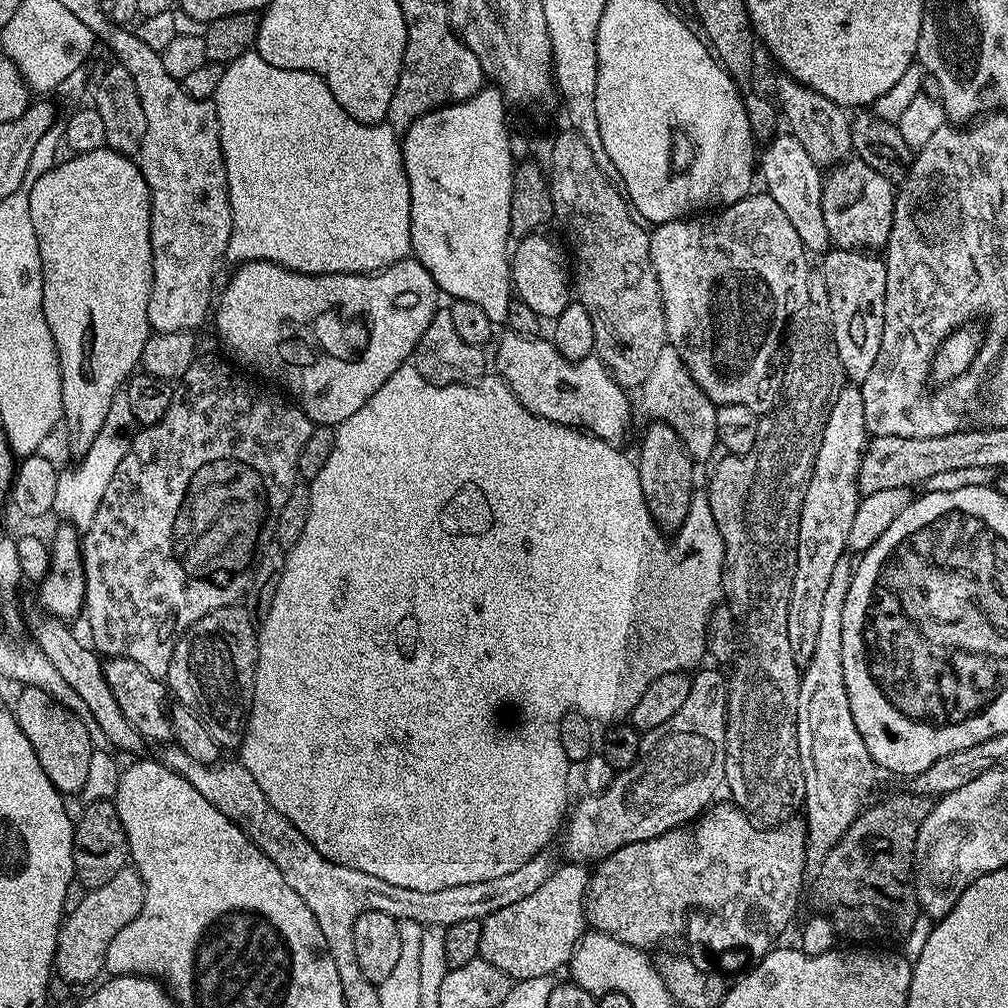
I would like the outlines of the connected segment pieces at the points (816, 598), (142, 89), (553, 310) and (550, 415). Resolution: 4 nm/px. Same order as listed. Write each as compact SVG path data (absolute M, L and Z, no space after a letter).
M852 387L841 389L834 410L830 410L826 434L822 434L822 446L818 446L818 458L814 458L814 474L810 474L810 486L806 486L806 498L802 502L798 562L794 570L794 590L790 590L790 622L786 622L790 650L794 650L794 662L801 670L807 667L810 656L814 654L830 574L834 574L838 558L846 555L850 526L862 499L856 479L860 457L868 448L870 433L866 426L866 410L862 410L862 394L859 387Z
M116 31L107 42L107 47L116 51L115 59L134 78L134 86L138 90L138 98L142 98L142 110L146 114L146 138L142 138L142 146L138 153L138 163L142 174L146 178L146 186L152 195L152 209L150 210L150 246L152 247L152 289L150 290L150 306L148 307L148 327L152 332L173 332L182 330L191 332L199 329L199 324L204 319L209 319L210 309L214 304L214 292L212 296L212 279L216 276L216 263L225 259L230 242L230 230L232 229L232 215L230 214L230 198L228 197L228 183L226 182L226 166L224 155L220 145L220 127L218 126L218 114L212 100L199 100L190 98L186 94L183 83L175 80L170 74L166 74L166 66L162 66L162 58L157 49L152 49L144 40L135 40L132 36L124 36L123 31Z
M535 232L523 237L512 254L513 289L542 320L555 320L572 302L572 264L565 247Z
M511 330L505 333L500 341L495 341L494 368L500 379L510 386L514 398L518 398L530 414L587 430L599 440L620 442L632 420L629 393L613 378L599 356L593 354L581 360L568 360L551 339L526 338Z

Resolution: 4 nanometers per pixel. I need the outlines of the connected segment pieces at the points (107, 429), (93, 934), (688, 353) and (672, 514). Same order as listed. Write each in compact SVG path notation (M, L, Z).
M117 395L90 450L86 450L86 454L79 457L77 464L80 465L73 472L66 472L66 470L60 472L58 492L52 507L55 515L65 516L68 519L65 521L77 530L86 529L90 526L90 522L94 522L94 514L98 514L98 502L102 502L102 494L106 494L106 486L110 486L110 478L114 470L118 470L118 462L126 458L126 450L132 445L136 427L137 422L130 410L127 395Z
M125 866L110 882L85 891L78 910L67 913L60 926L60 937L56 943L54 972L69 986L88 984L96 975L104 972L104 959L114 934L122 926L130 926L142 910L144 883L135 868Z
M749 194L744 199L734 202L729 208L722 208L713 211L711 214L693 214L683 220L671 220L665 224L657 224L650 232L650 262L654 266L654 274L658 278L658 286L662 294L662 306L666 318L666 334L668 343L682 354L682 362L690 370L694 382L710 398L713 404L733 404L734 406L746 406L751 412L763 414L772 411L778 402L778 386L775 381L770 382L769 376L772 370L772 358L776 354L776 347L780 344L780 334L784 327L790 324L790 317L793 315L791 304L792 295L795 294L797 301L803 302L808 298L808 273L809 253L806 251L802 238L798 238L798 230L786 218L782 206L774 202L767 194Z
M652 422L649 425L640 440L640 456L638 455L636 460L638 482L642 482L646 506L657 526L662 530L675 530L682 526L682 522L686 522L686 514L690 514L690 502L694 495L694 461L688 455L682 438L678 438L678 434L671 426L659 422Z

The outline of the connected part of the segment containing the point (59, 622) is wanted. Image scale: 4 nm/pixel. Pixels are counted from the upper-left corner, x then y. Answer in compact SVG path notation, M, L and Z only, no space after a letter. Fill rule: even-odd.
M45 615L43 619L37 622L31 639L40 647L42 654L46 654L46 658L50 658L52 665L58 669L58 674L62 674L62 678L66 683L80 695L82 702L86 702L86 707L90 709L90 714L94 714L94 722L98 722L98 727L102 729L102 734L106 734L109 745L117 753L142 751L146 747L145 738L128 721L126 714L122 714L122 710L118 706L118 702L104 677L101 657L87 643L84 645L68 629L64 625L67 623L63 619L50 615Z

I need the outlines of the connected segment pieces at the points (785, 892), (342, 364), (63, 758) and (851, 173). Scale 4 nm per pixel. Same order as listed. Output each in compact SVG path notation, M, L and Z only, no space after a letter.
M716 802L711 805L695 821L694 826L685 828L675 828L673 832L662 834L658 838L650 838L642 842L634 842L630 846L622 846L622 850L614 850L605 860L599 861L595 865L588 882L588 898L586 901L586 920L595 931L605 932L630 946L641 950L652 950L655 944L660 944L664 939L672 940L684 928L684 923L688 920L688 911L696 907L698 911L705 912L708 916L713 916L720 924L704 924L697 930L696 936L712 952L728 952L731 948L745 948L752 955L752 958L765 956L772 951L776 940L788 928L788 923L792 920L792 915L796 912L796 907L800 904L800 891L804 888L804 868L809 867L808 845L806 843L806 824L803 819L789 819L779 826L761 826L753 821L751 816L747 816L741 808L737 808L731 802L720 804Z
M415 258L399 260L381 272L323 272L322 274L306 274L305 272L296 272L292 268L284 268L281 264L275 264L273 260L249 260L248 263L239 265L235 269L236 273L228 280L228 285L224 288L224 293L219 293L218 303L214 308L214 320L216 316L216 332L220 335L222 343L228 347L228 352L233 356L231 359L237 365L245 364L248 368L253 368L257 372L257 377L265 376L268 380L273 380L276 384L281 384L293 401L300 405L300 409L312 419L316 426L335 426L346 422L354 410L362 410L374 394L382 387L382 382L394 374L404 364L409 363L412 351L416 349L418 338L426 334L426 326L430 326L430 318L441 307L442 293L437 288L434 278Z
M25 685L13 701L12 709L16 721L22 727L23 733L34 747L42 770L53 782L55 788L65 796L76 796L86 784L90 758L94 745L85 724L72 711L66 710L52 696L46 694L40 687Z
M849 158L829 172L832 173L827 173L822 194L822 216L826 218L829 241L837 248L883 249L894 222L896 193L893 181L858 158Z

